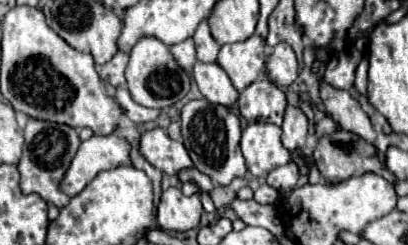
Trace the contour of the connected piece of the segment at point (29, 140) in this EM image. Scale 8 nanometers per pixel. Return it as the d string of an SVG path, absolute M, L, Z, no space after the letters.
M29 119L25 127L23 157L17 165L21 173L21 191L25 195L29 193L41 195L49 205L55 205L57 209L65 207L65 203L69 203L71 197L65 195L65 191L61 191L61 179L65 177L65 171L69 169L69 163L73 161L73 155L77 153L79 145L81 139L73 127L61 123L49 123L41 119Z

